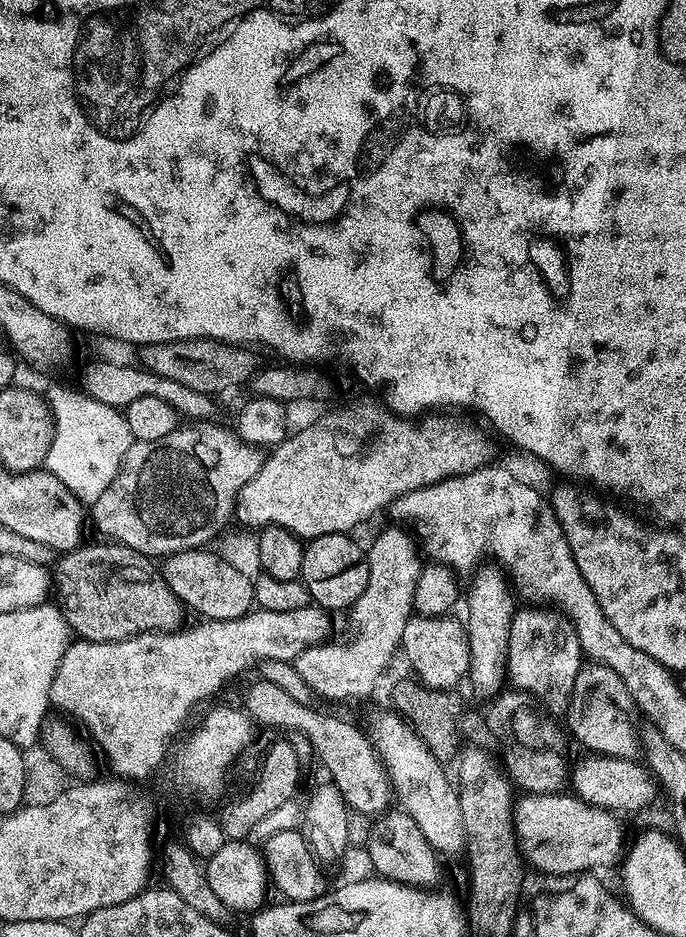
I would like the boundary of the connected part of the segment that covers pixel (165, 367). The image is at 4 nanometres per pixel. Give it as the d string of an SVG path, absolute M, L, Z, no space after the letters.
M179 340L178 342L154 342L141 344L135 349L139 367L158 374L158 378L170 378L181 386L190 386L202 394L215 397L216 392L224 392L235 384L245 385L249 377L256 373L258 361L244 346L221 344L218 340Z

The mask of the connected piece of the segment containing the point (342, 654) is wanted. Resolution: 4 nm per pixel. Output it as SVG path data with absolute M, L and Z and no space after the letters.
M392 526L386 532L380 532L372 545L367 545L368 581L366 590L362 590L359 598L352 603L348 624L352 627L349 640L325 642L317 647L306 650L299 658L298 667L302 678L306 678L317 697L325 696L328 700L360 700L368 696L380 684L392 655L397 655L400 648L402 630L406 630L406 622L413 616L414 586L418 582L418 574L422 567L422 556L418 551L415 539L403 527Z

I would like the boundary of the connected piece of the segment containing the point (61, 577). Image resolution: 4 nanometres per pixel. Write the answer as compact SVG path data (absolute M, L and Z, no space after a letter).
M83 543L55 561L54 600L69 629L82 640L118 642L143 632L181 627L186 609L165 582L163 571L152 565L153 557L121 544L99 543Z

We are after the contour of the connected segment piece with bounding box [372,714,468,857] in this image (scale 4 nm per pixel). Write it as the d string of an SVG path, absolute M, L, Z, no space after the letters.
M396 714L389 715L377 722L377 731L372 736L376 753L392 777L395 799L403 811L418 822L418 830L422 830L426 842L430 842L437 854L441 857L456 856L460 852L461 855L468 847L468 835L462 822L457 785L448 781L445 765L431 753L411 725Z

